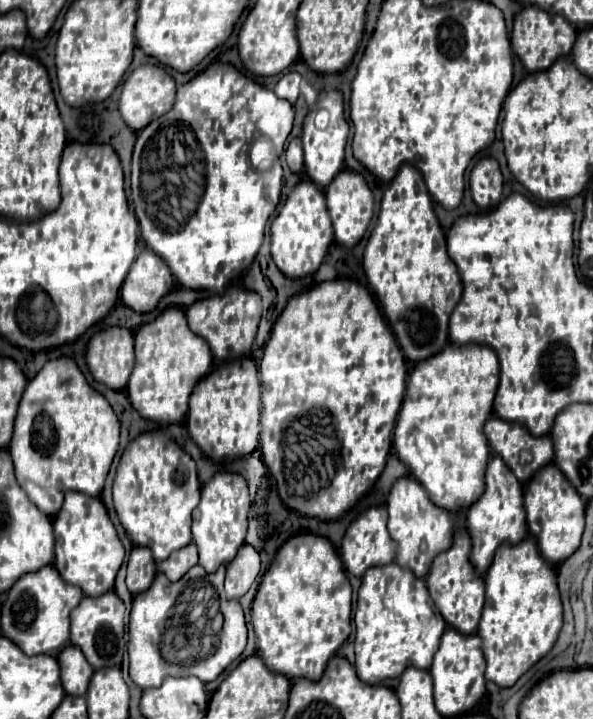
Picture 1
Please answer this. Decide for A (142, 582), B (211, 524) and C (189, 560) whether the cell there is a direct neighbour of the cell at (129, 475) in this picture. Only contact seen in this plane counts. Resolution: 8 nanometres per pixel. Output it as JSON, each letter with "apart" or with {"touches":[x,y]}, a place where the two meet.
{"A":{"touches":[150,550]},"B":{"touches":[192,511]},"C":{"touches":[172,552]}}

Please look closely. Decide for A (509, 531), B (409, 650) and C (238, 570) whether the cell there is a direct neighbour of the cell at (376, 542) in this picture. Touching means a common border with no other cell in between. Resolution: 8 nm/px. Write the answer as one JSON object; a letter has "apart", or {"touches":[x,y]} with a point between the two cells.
{"A":"apart","B":{"touches":[376,565]},"C":"apart"}

